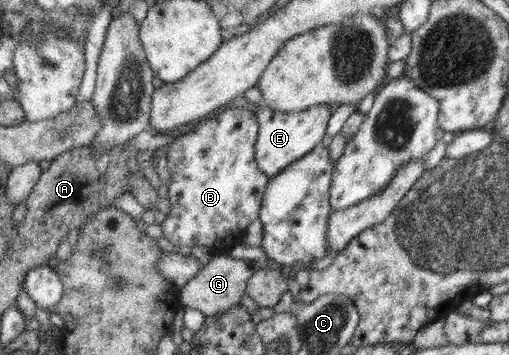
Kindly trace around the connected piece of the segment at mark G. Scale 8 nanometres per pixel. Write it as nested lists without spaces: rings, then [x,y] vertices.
[[[230,255],[214,257],[178,290],[180,305],[184,308],[197,309],[208,317],[223,313],[240,303],[246,294],[246,282],[261,268],[256,260],[238,260]]]

